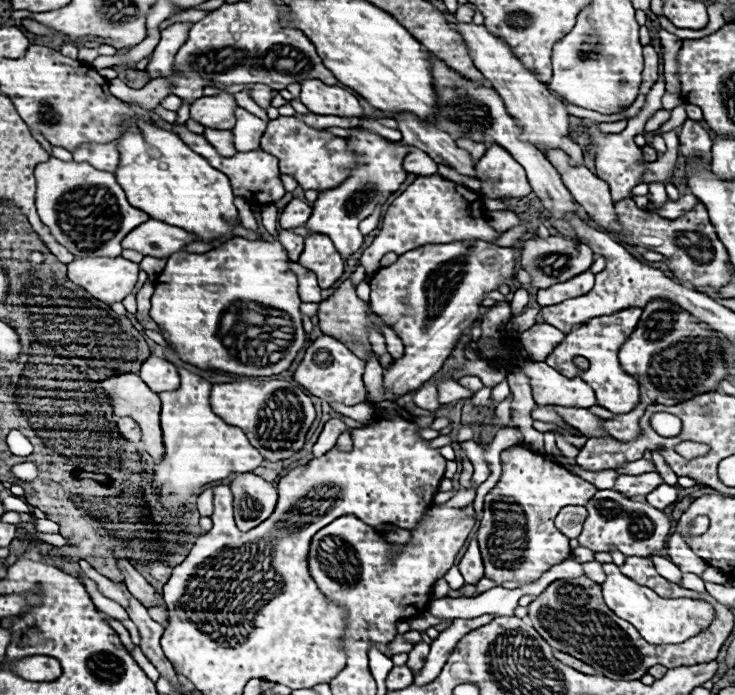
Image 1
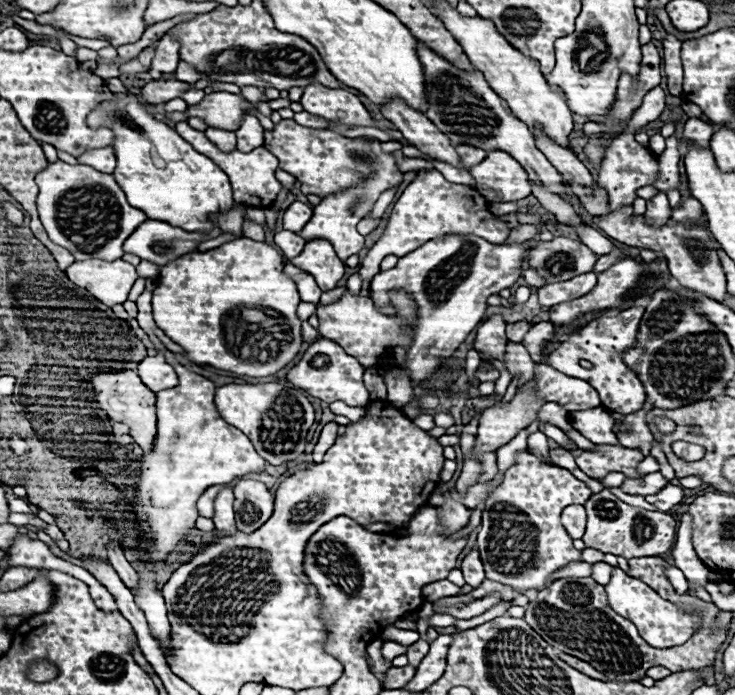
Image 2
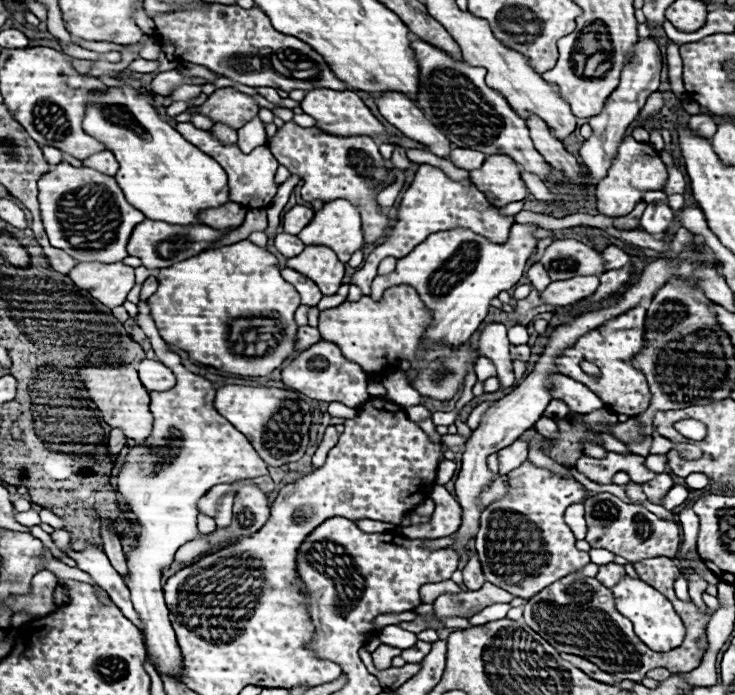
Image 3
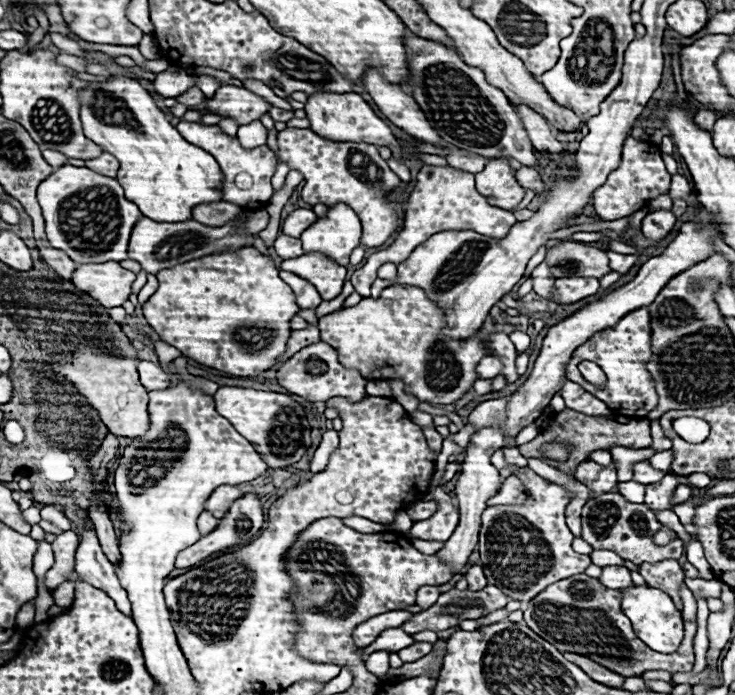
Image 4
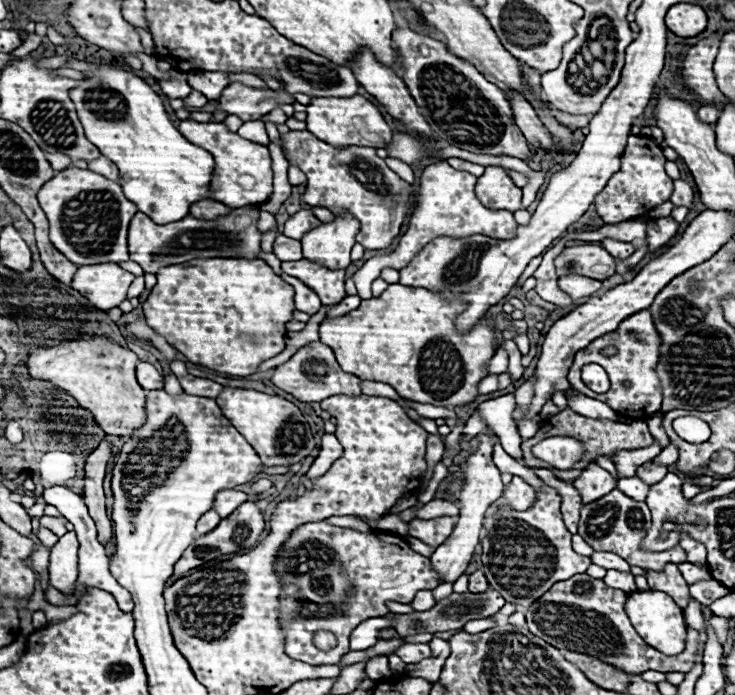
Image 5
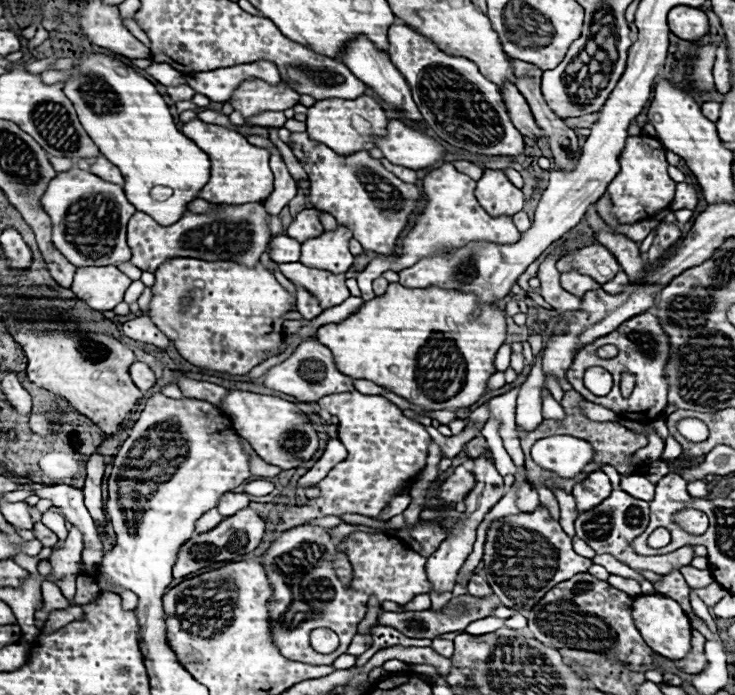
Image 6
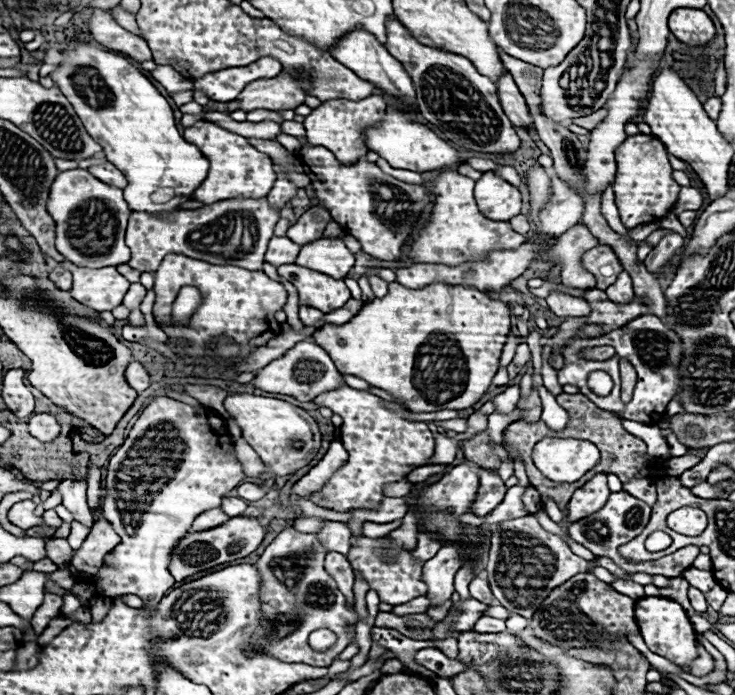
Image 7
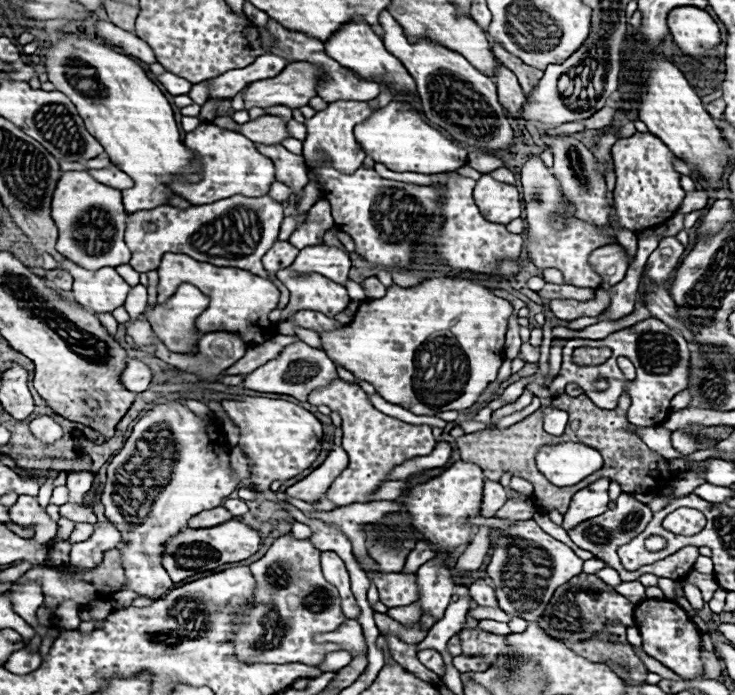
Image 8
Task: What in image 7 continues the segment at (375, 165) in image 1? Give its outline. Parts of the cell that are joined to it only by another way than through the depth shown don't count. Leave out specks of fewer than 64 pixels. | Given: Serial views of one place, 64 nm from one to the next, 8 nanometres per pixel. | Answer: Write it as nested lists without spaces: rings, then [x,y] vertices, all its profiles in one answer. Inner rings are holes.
[[[322,238],[318,242],[310,242],[302,246],[296,264],[322,274],[330,274],[336,280],[344,280],[348,270],[354,266],[354,256],[344,246],[342,238],[334,238],[334,240]]]

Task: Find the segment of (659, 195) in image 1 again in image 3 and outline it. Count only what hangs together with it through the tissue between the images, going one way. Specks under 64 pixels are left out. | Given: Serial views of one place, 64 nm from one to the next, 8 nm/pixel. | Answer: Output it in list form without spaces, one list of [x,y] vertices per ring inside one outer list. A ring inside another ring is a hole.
[[[656,202],[656,204],[648,204],[642,220],[640,220],[640,226],[648,232],[648,234],[664,234],[670,226],[670,222],[674,220],[674,212],[668,204],[664,202]]]

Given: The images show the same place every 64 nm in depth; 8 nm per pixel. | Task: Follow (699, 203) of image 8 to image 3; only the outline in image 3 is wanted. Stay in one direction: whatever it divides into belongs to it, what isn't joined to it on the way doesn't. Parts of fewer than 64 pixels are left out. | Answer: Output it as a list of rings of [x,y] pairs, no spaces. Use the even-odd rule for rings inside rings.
[[[668,168],[668,182],[664,186],[664,192],[670,196],[670,194],[684,194],[686,192],[686,180],[684,176],[674,168]]]

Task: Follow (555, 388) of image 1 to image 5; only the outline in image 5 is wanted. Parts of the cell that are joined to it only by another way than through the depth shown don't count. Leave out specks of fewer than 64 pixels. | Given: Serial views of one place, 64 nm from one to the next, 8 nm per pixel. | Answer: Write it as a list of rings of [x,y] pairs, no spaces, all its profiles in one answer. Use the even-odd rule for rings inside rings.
[[[570,388],[570,392],[572,392],[572,396],[568,398],[568,406],[570,406],[574,412],[578,412],[578,414],[582,414],[582,416],[586,416],[586,418],[620,420],[620,416],[618,416],[614,410],[610,410],[610,406],[606,406],[604,402],[586,398],[584,394],[578,394],[578,392],[572,390],[572,388]]]

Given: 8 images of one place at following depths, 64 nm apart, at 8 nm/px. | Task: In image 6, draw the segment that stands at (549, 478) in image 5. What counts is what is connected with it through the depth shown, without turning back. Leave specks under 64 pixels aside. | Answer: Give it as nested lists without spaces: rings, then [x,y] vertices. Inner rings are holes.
[[[556,490],[556,498],[560,502],[560,526],[568,536],[574,536],[574,518],[576,518],[574,496],[562,490]]]

